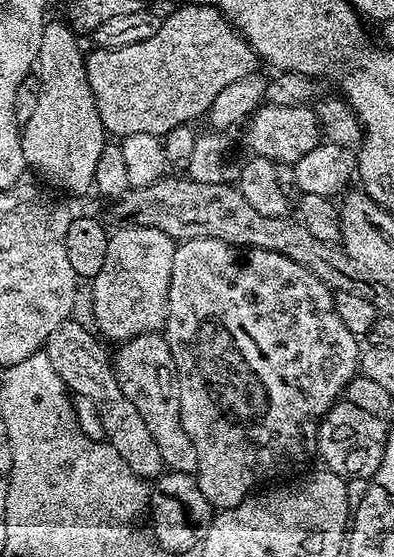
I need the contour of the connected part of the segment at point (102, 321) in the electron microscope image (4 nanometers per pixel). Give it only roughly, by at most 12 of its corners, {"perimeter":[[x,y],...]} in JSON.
{"perimeter":[[111,233],[95,329],[119,344],[165,327],[175,247]]}

